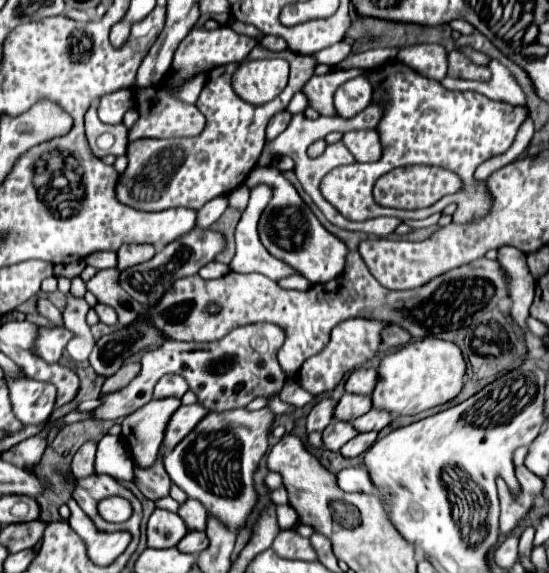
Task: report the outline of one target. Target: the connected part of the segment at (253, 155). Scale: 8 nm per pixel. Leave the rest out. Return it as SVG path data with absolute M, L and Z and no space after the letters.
M259 44L251 50L249 58L253 60L285 58L291 66L289 84L285 86L285 90L275 100L263 106L253 106L241 100L231 86L231 78L239 68L237 62L209 70L201 96L195 102L195 106L207 118L205 130L193 138L171 138L171 140L139 138L129 142L127 146L129 164L117 182L117 200L121 204L143 212L161 212L177 206L199 210L211 198L229 194L245 182L247 174L253 170L253 166L257 166L257 160L263 152L267 122L273 118L273 114L287 108L293 94L299 92L301 86L311 78L313 68L317 64L311 56L295 54L291 50L271 52L261 48Z

